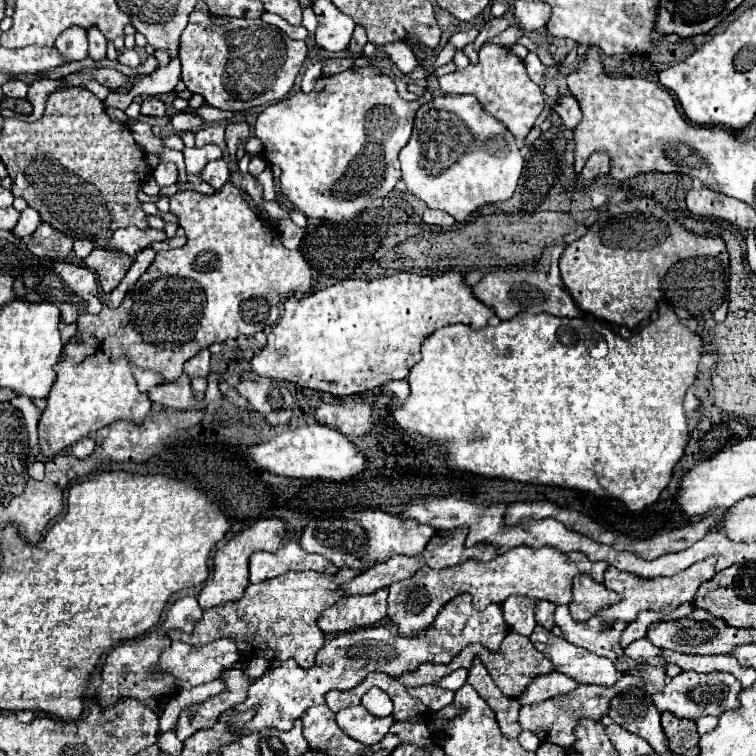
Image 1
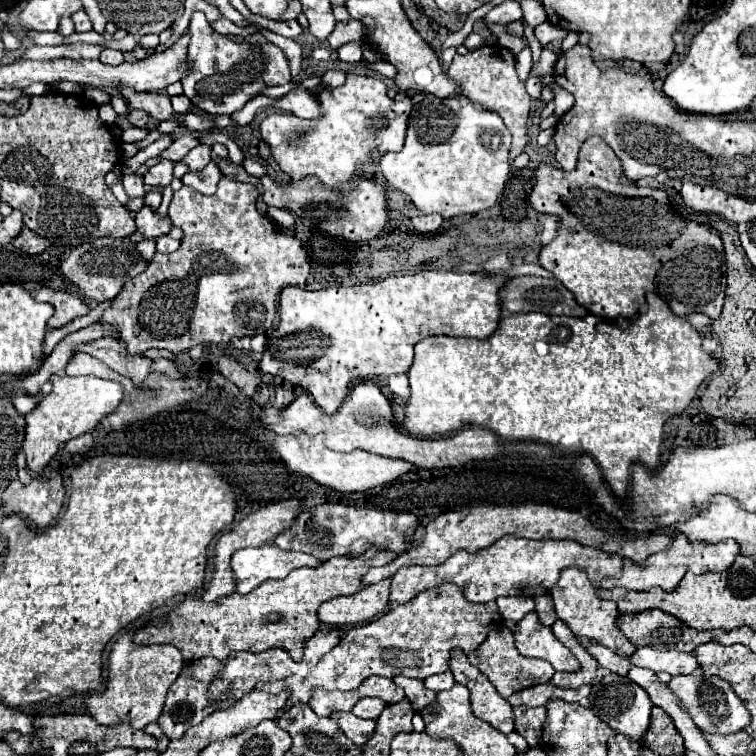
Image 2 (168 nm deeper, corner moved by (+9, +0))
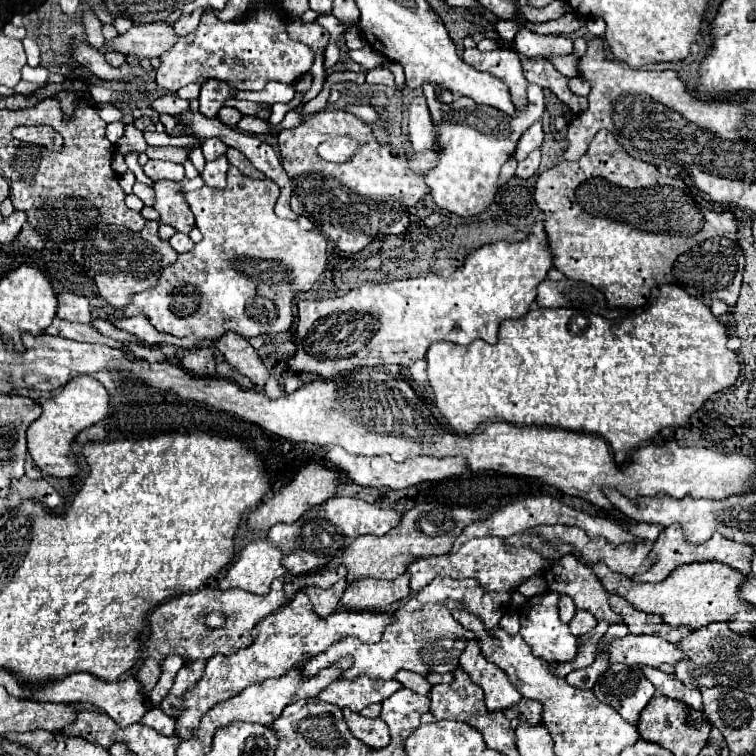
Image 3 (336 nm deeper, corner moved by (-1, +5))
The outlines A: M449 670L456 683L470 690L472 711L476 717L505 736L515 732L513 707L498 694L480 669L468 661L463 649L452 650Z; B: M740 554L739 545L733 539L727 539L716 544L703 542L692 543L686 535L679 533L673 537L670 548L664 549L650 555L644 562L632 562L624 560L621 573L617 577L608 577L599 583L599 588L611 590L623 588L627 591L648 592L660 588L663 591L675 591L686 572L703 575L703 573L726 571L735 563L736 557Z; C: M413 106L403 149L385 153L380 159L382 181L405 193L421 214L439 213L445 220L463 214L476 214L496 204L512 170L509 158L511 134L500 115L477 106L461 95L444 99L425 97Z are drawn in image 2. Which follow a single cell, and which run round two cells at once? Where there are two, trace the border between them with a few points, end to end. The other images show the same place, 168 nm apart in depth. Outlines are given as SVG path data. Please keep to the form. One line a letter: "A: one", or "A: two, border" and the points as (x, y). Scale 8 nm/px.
A: one
B: one
C: one

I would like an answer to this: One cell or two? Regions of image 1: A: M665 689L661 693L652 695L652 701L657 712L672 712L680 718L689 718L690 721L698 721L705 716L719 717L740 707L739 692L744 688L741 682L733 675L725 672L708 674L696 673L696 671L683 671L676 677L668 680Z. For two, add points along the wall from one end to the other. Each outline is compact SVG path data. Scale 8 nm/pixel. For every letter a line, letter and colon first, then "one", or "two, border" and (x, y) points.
A: one

